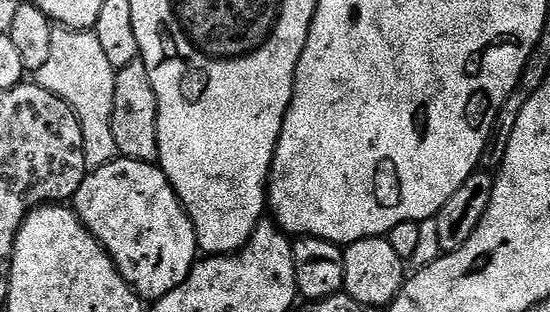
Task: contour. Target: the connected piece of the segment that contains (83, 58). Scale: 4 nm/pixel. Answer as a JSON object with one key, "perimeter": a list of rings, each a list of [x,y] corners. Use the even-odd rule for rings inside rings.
{"perimeter":[[[56,28],[49,61],[33,74],[38,86],[53,92],[74,108],[81,124],[87,164],[91,168],[114,162],[119,154],[117,140],[113,140],[113,92],[116,73],[95,33],[91,30]]]}

